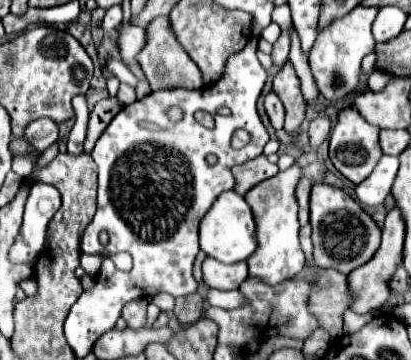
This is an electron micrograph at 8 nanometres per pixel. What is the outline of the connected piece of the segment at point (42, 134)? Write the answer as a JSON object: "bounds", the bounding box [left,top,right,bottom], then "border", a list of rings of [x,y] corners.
{"bounds":[23,118,59,152],"border":[[[41,118],[41,120],[31,122],[31,124],[25,128],[23,138],[25,138],[37,152],[43,152],[45,148],[49,148],[51,144],[57,142],[57,138],[59,138],[59,126],[57,126],[57,122],[53,122],[51,118]]]}

